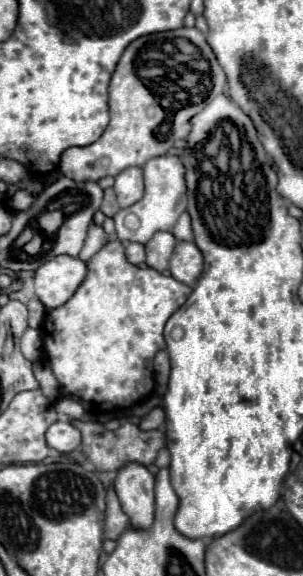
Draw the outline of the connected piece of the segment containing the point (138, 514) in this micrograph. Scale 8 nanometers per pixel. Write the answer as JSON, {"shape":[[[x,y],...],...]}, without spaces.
{"shape":[[[130,461],[116,471],[116,493],[132,527],[148,529],[154,519],[154,475],[142,463]]]}

